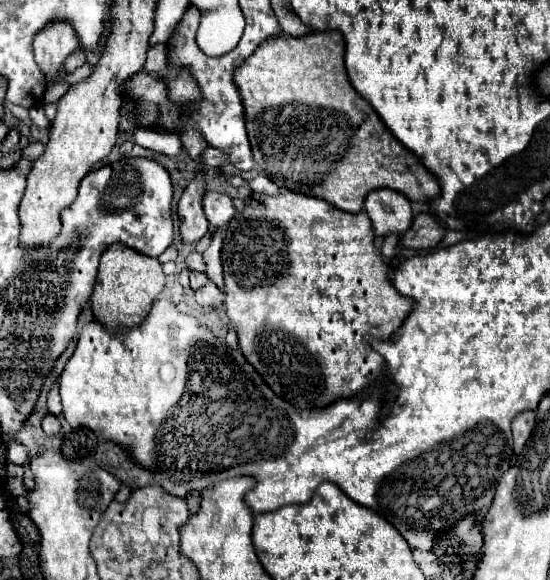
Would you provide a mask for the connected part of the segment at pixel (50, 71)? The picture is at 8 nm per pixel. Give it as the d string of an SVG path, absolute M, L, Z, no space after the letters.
M51 22L37 34L37 38L33 40L35 62L41 66L47 82L55 82L59 74L65 74L61 70L61 64L77 48L79 40L73 26L69 26L67 22Z

